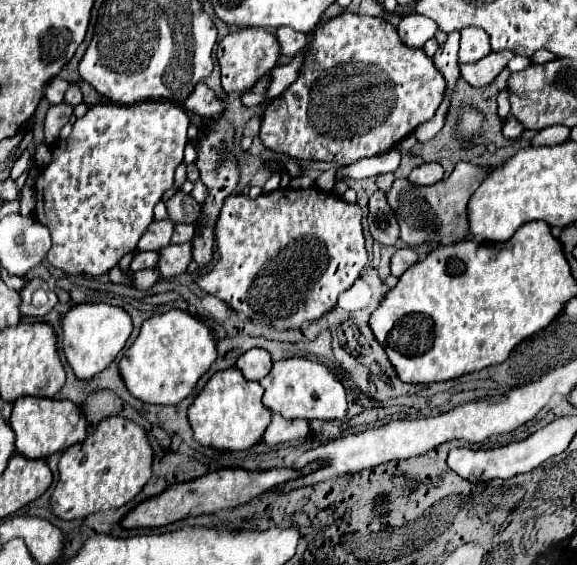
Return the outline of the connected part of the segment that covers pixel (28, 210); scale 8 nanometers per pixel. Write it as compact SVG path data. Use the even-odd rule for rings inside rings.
M24 185L20 189L20 215L32 215L34 213L34 189L32 185Z

